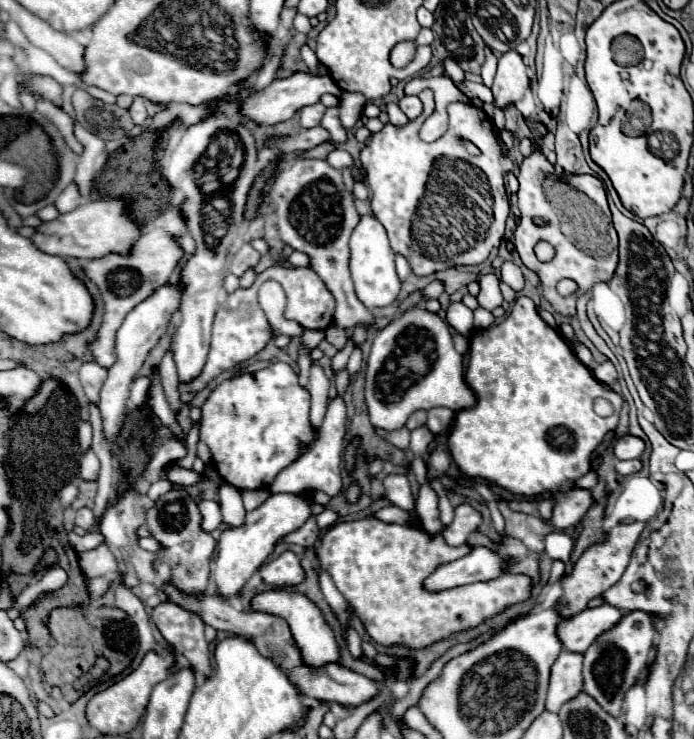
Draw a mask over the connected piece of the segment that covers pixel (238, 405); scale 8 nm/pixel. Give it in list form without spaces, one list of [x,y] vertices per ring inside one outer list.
[[[271,363],[261,371],[223,381],[211,391],[201,405],[199,437],[209,447],[225,483],[237,489],[269,487],[277,473],[295,461],[299,443],[317,439],[309,423],[309,397],[287,363]]]

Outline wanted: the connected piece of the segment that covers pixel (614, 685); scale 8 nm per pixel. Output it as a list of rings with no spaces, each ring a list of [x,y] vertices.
[[[633,611],[621,617],[621,621],[599,635],[583,653],[583,691],[589,693],[607,713],[621,715],[621,703],[627,689],[637,681],[639,671],[649,663],[649,651],[653,649],[653,615]]]

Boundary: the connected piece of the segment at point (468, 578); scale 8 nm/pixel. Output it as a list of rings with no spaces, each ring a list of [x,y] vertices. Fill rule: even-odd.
[[[477,547],[469,555],[435,569],[423,581],[423,587],[427,591],[439,593],[439,591],[475,583],[475,581],[489,581],[489,579],[497,579],[499,575],[503,575],[505,567],[507,563],[495,551],[487,547]]]

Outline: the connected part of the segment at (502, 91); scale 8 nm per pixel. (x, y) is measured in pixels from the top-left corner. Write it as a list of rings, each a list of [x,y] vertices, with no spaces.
[[[507,51],[499,57],[497,73],[493,81],[493,105],[483,105],[483,109],[489,113],[489,109],[505,109],[507,105],[513,105],[523,99],[529,79],[525,75],[527,67],[523,59],[515,51]]]

